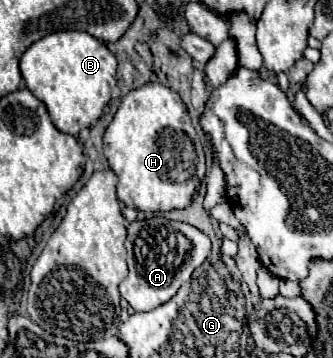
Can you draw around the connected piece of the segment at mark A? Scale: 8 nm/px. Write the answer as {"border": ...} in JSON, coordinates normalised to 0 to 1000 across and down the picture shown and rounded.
{"border":[[[462,603],[384,626],[378,704],[390,760],[360,793],[360,821],[408,872],[444,872],[505,844],[535,816],[535,804],[571,782],[577,760],[631,709],[631,665],[571,626]]]}

